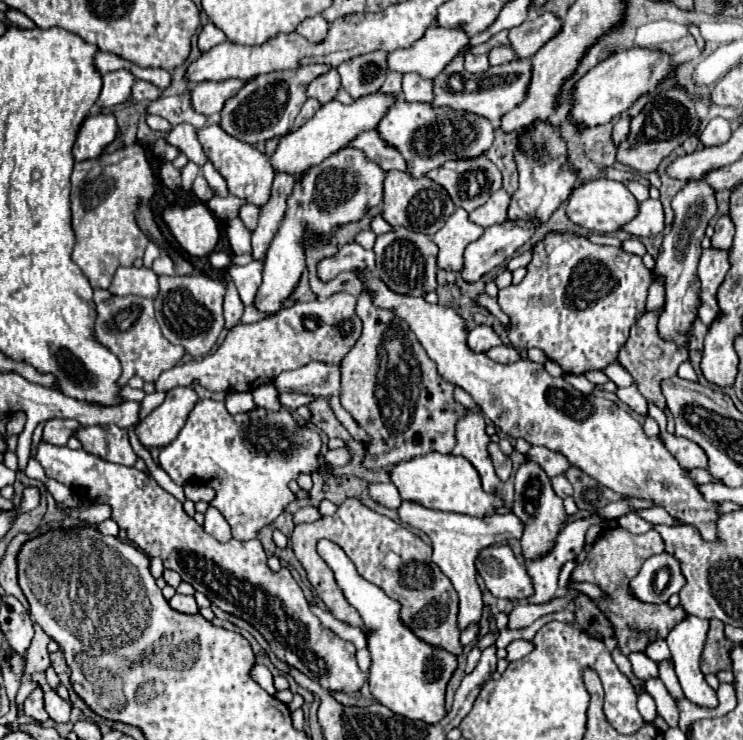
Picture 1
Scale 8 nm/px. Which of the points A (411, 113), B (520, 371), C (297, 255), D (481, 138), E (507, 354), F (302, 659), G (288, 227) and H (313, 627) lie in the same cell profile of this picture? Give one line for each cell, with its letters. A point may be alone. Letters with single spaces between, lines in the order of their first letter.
A D
B
C G
E
F H

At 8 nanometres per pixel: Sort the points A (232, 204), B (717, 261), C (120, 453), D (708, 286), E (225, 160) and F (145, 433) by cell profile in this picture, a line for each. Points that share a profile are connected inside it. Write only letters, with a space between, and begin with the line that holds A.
A
B D
C
E
F

